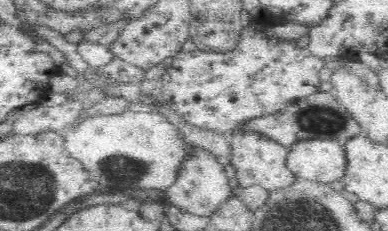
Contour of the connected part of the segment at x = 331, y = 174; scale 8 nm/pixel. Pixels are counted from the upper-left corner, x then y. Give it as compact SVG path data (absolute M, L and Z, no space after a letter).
M338 138L297 141L288 147L283 166L297 178L337 185L345 171L340 145Z

